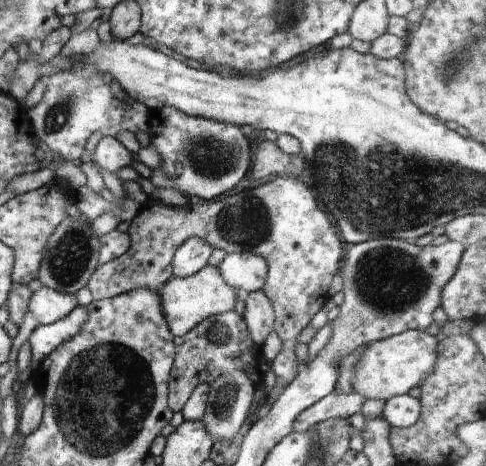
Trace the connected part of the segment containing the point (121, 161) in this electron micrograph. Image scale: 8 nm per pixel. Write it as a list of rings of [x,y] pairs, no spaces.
[[[104,136],[99,140],[94,153],[90,154],[98,168],[117,174],[119,170],[131,165],[131,153],[112,136]]]

